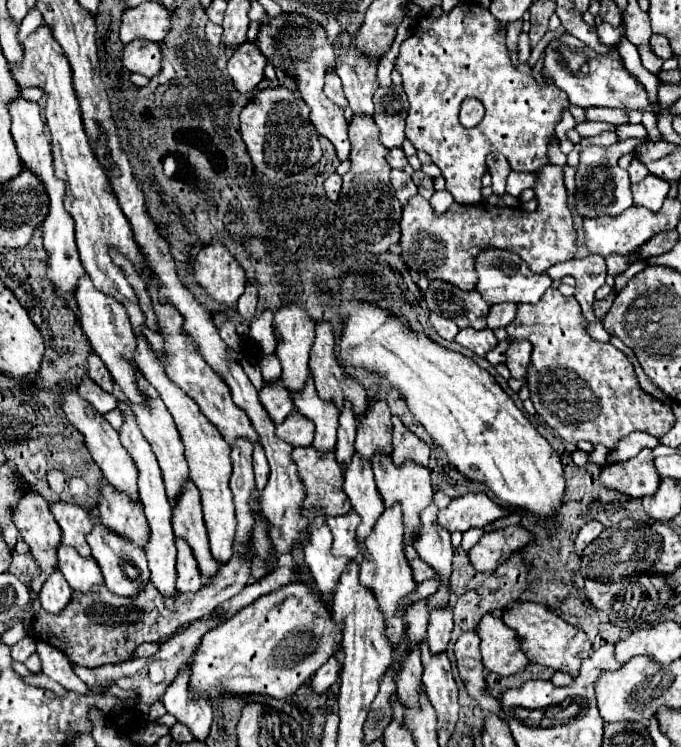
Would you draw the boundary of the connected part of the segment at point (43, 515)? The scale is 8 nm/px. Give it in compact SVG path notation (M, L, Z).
M26 494L26 498L20 498L14 522L42 570L40 576L29 584L31 590L38 594L48 576L58 570L56 550L62 544L60 526L56 524L48 502L40 494Z

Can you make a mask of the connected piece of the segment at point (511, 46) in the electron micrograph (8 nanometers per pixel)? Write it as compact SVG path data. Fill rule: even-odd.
M514 20L506 30L506 48L510 52L510 60L514 66L518 66L518 34L522 30L523 20Z

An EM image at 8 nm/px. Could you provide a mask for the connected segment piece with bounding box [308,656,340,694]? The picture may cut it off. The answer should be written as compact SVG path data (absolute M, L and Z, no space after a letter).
M330 656L328 662L326 662L322 668L318 668L316 674L310 678L308 686L312 688L312 692L314 692L314 694L324 694L324 692L336 682L336 674L338 674L338 670L340 670L340 666L338 666L336 658Z

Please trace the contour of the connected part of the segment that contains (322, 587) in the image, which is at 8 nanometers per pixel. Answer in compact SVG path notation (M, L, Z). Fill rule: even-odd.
M318 516L310 524L312 538L306 546L306 562L308 568L314 576L318 592L324 596L326 602L332 602L334 588L338 586L340 576L348 568L348 558L336 558L330 554L330 544L332 544L332 534L328 526L324 526L324 516Z

